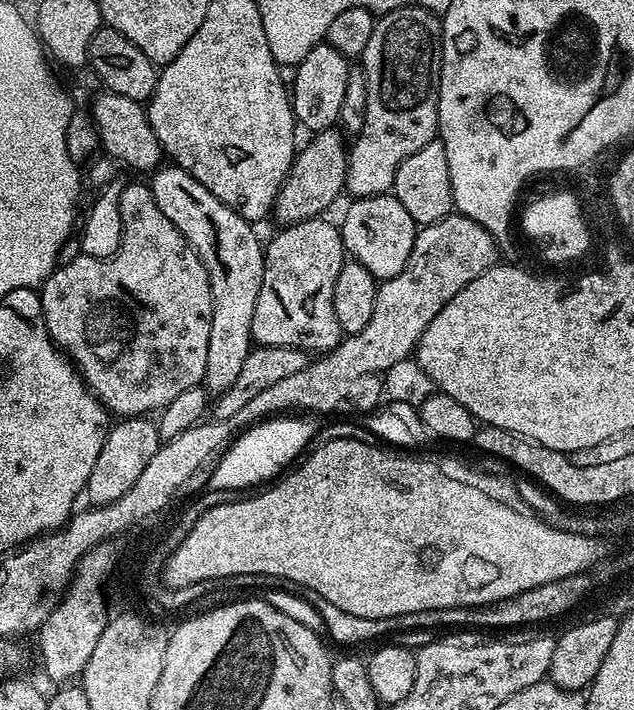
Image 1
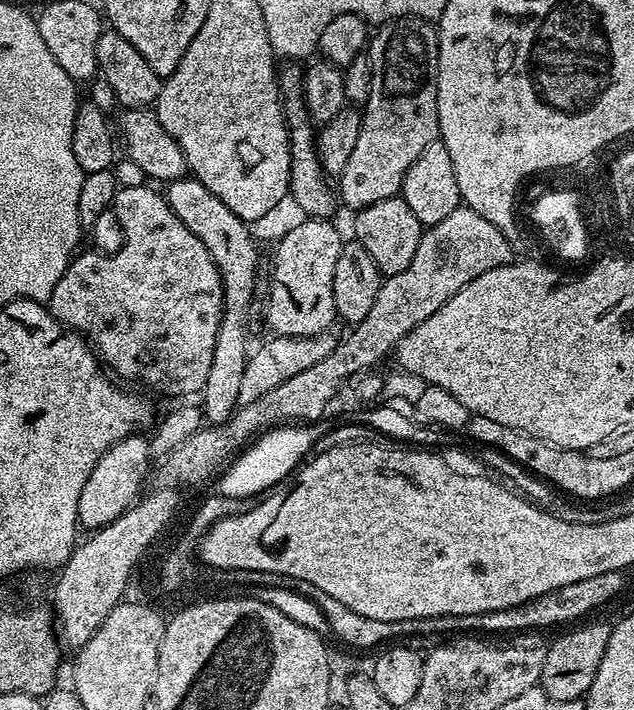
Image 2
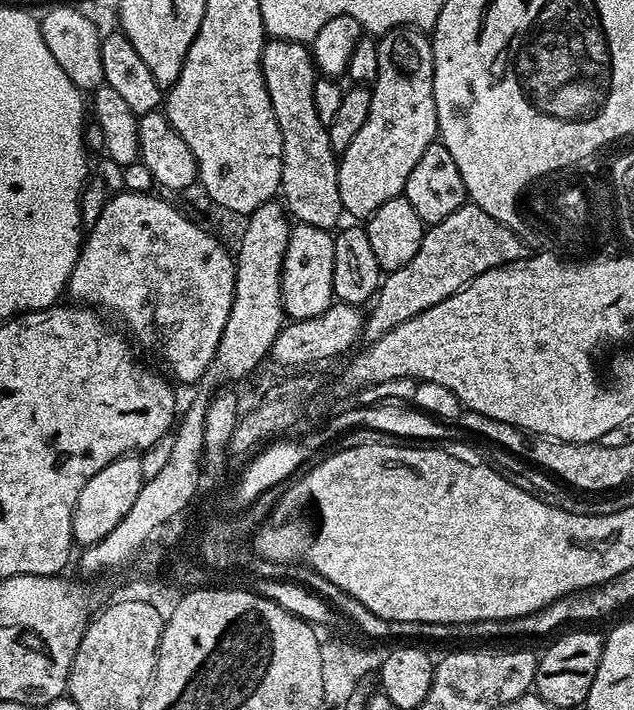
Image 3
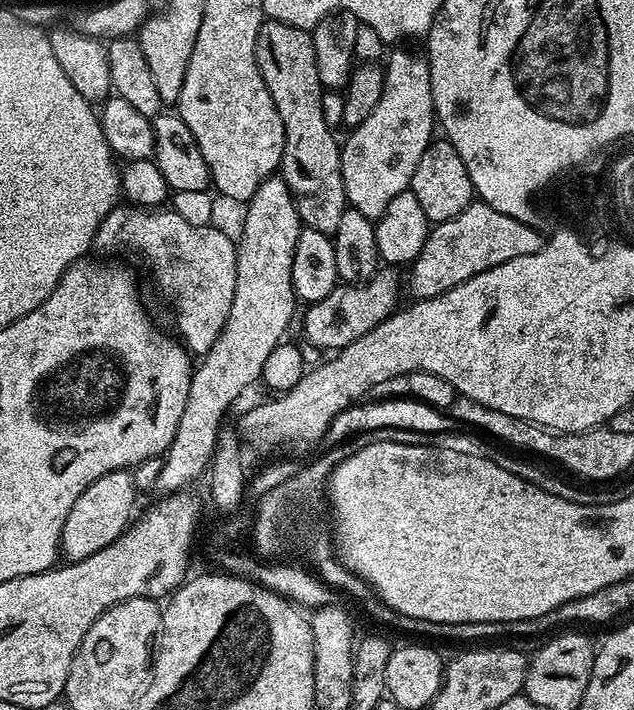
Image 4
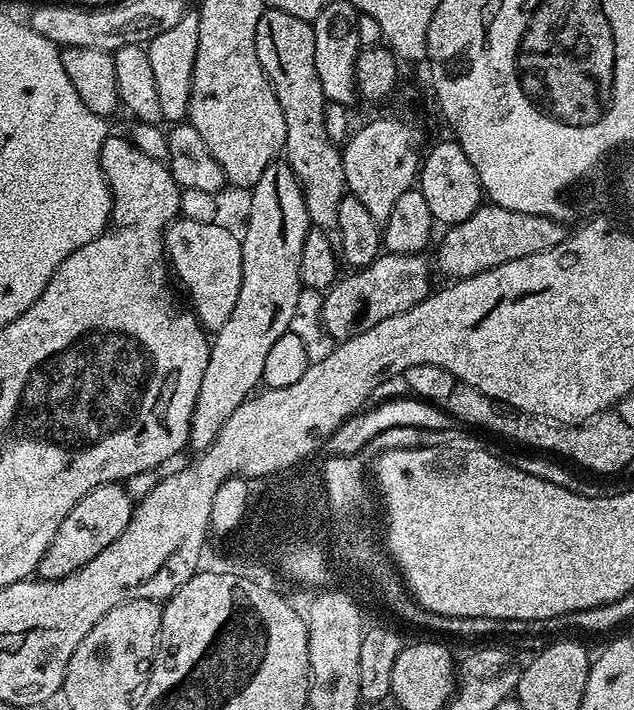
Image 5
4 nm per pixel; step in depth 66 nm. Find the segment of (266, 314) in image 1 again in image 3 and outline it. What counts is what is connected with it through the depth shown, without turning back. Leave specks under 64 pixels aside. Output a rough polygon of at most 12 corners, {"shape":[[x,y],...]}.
{"shape":[[297,223],[282,270],[292,320],[334,303],[333,233]]}

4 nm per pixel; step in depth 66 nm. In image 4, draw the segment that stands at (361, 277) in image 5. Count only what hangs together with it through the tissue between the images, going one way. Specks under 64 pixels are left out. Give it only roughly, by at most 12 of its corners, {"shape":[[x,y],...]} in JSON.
{"shape":[[377,271],[308,304],[307,343],[339,350],[387,320],[400,280]]}

